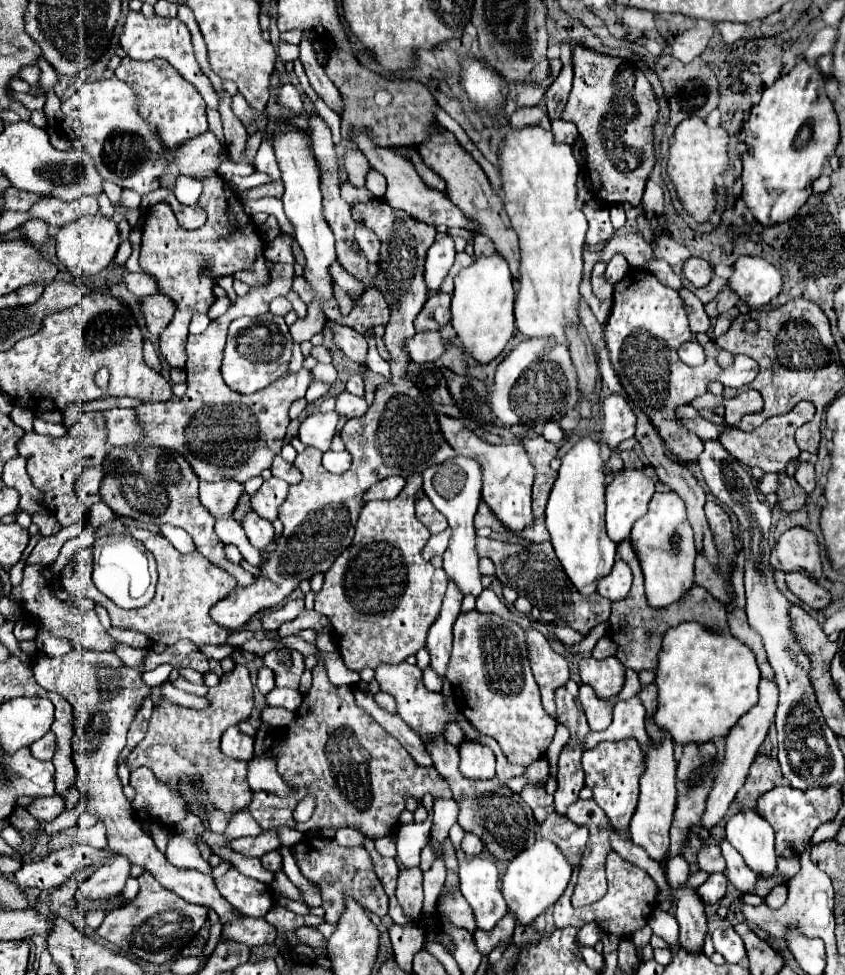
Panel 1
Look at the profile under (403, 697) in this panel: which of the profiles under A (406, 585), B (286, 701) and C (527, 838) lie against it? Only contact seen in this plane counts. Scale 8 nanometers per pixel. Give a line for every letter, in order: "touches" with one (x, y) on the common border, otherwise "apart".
A: touches (388, 663)
B: apart
C: touches (435, 738)

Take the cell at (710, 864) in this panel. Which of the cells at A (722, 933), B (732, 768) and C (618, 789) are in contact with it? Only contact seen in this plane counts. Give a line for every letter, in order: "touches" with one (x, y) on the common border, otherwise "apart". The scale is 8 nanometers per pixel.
A: apart
B: apart
C: apart

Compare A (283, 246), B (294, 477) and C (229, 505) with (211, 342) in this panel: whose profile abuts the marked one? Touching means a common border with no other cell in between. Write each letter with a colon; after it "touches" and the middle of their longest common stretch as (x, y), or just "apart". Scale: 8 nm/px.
A: touches (281, 262)
B: touches (272, 459)
C: touches (221, 481)

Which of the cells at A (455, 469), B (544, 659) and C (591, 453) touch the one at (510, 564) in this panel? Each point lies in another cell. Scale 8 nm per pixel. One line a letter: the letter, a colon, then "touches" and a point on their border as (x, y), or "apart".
A: touches (475, 547)
B: apart
C: touches (566, 573)

